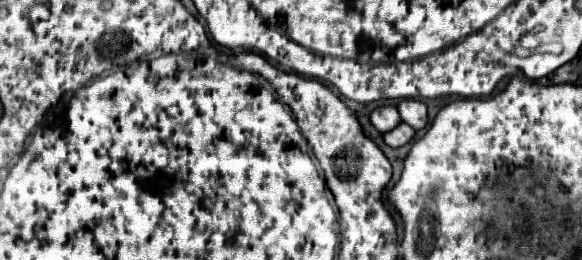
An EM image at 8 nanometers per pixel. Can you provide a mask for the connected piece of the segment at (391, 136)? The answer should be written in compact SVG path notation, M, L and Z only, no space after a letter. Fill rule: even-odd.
M402 122L394 130L390 130L390 132L384 134L384 142L388 146L392 146L392 148L400 148L400 146L408 144L414 138L414 134L416 134L416 130L412 126L408 126L408 124Z

